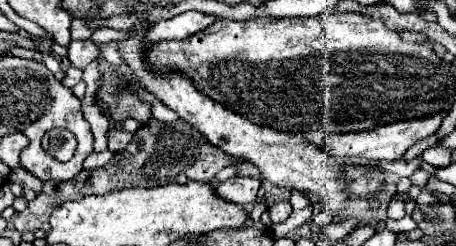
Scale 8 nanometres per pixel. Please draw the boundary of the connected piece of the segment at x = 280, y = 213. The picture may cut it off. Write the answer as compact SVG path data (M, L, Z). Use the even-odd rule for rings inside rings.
M276 201L276 203L268 209L268 213L270 213L270 219L272 219L274 223L280 223L280 221L288 219L288 215L292 213L292 207L290 207L288 201Z

